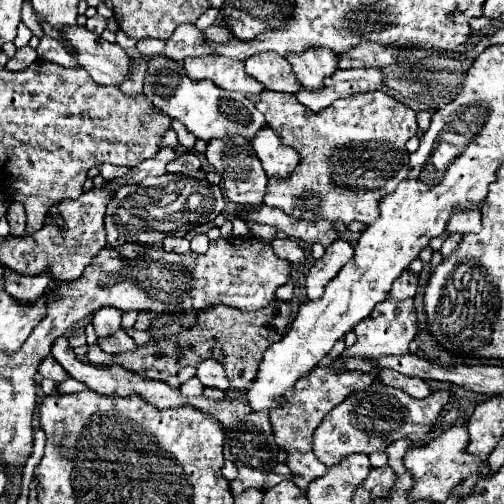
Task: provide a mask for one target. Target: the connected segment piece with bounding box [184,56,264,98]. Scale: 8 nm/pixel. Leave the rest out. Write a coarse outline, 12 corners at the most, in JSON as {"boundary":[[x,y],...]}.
{"boundary":[[224,56],[184,58],[192,80],[258,98],[264,86],[244,62]]}

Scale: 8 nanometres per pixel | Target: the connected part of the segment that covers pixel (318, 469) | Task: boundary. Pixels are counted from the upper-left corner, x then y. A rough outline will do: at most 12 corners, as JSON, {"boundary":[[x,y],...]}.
{"boundary":[[314,368],[270,410],[274,442],[298,488],[326,466],[312,434],[376,376]]}

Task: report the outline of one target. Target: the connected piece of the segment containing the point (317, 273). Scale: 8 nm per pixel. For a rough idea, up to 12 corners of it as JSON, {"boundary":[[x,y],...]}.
{"boundary":[[332,242],[310,268],[310,300],[322,298],[324,286],[352,260],[352,246]]}

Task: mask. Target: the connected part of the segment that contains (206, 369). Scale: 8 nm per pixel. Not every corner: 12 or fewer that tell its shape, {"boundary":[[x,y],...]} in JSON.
{"boundary":[[204,360],[198,366],[204,386],[228,390],[224,368],[216,360]]}

